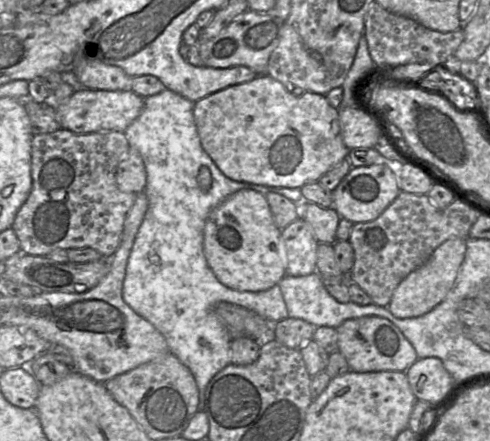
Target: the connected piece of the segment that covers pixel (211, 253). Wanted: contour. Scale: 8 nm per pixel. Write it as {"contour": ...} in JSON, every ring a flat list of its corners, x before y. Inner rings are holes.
{"contour":[[242,189,210,213,204,228,204,255,216,278,237,291,260,292,279,284,286,275,280,258,281,229,274,222,265,195]]}

